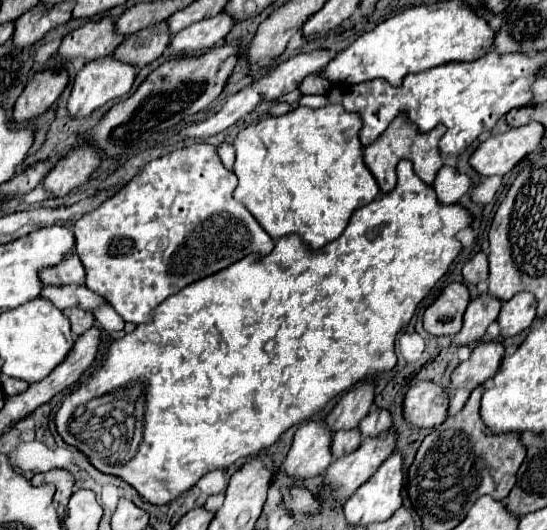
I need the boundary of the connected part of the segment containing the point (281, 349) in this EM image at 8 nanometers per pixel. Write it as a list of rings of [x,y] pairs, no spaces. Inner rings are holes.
[[[407,160],[399,162],[397,186],[389,194],[383,194],[379,200],[355,210],[345,232],[337,240],[325,244],[325,248],[309,250],[307,246],[299,242],[295,234],[283,236],[279,238],[271,254],[263,258],[245,256],[243,260],[235,262],[231,268],[225,268],[223,272],[215,272],[215,276],[197,280],[195,284],[189,284],[187,288],[183,288],[181,292],[177,292],[175,296],[159,304],[159,308],[155,308],[155,316],[151,316],[151,324],[141,324],[131,334],[125,334],[121,340],[115,340],[109,346],[103,366],[89,378],[87,384],[73,390],[71,396],[63,400],[61,408],[55,414],[55,426],[59,436],[65,440],[65,444],[83,452],[87,460],[99,472],[117,476],[129,486],[133,486],[139,492],[141,500],[149,504],[171,502],[181,492],[195,486],[203,474],[215,468],[227,468],[239,458],[255,456],[261,450],[267,450],[279,440],[279,436],[287,428],[313,418],[337,394],[351,390],[357,382],[363,382],[367,376],[391,370],[397,364],[397,356],[395,356],[397,332],[409,324],[417,304],[435,286],[435,282],[447,272],[455,256],[461,252],[461,242],[457,240],[457,232],[461,228],[467,228],[469,224],[471,224],[471,214],[463,206],[439,204],[435,190],[423,184],[423,180],[413,172],[413,164]],[[119,392],[131,392],[131,432],[127,432],[127,440],[123,440],[123,436],[107,436],[107,396],[119,396]]]

